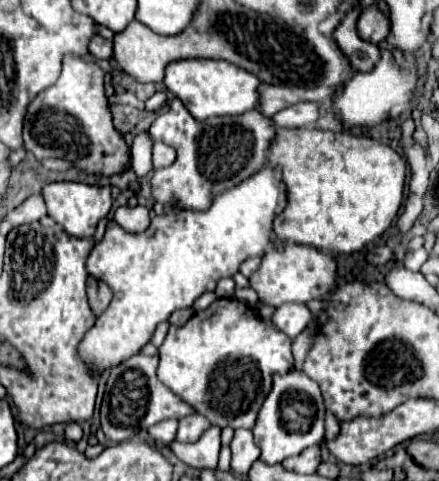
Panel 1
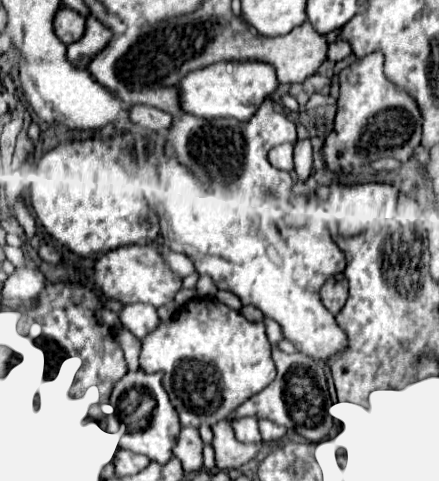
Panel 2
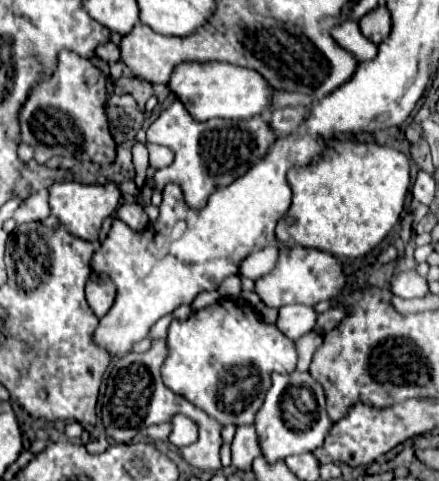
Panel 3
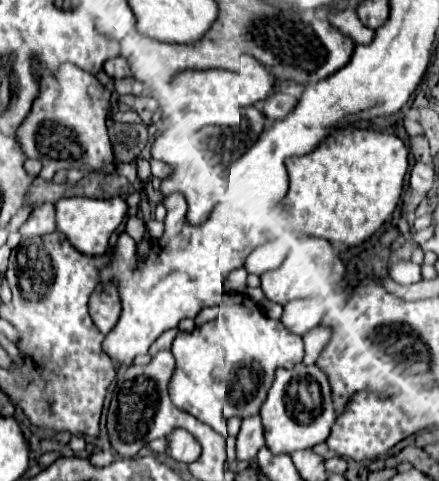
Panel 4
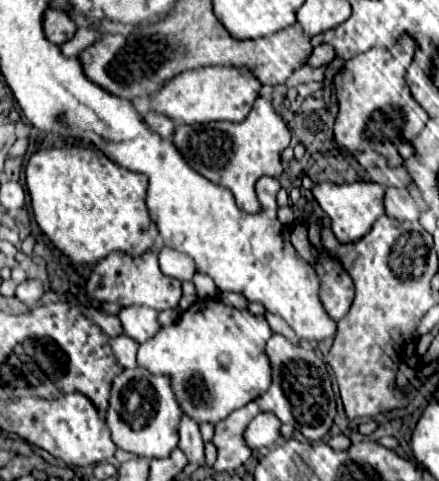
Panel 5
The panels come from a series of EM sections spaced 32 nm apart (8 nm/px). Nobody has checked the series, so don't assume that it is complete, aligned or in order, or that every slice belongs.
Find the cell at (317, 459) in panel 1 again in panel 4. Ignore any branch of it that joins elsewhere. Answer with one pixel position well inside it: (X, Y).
(311, 466)

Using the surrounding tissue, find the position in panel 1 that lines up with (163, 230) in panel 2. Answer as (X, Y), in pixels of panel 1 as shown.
(270, 231)

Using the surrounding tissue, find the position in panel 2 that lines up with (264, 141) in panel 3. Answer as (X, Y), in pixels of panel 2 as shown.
(179, 142)

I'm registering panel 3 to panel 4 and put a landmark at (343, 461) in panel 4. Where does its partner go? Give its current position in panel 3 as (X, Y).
(339, 467)

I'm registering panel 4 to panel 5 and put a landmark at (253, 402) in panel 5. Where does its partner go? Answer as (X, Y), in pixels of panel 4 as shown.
(189, 417)

